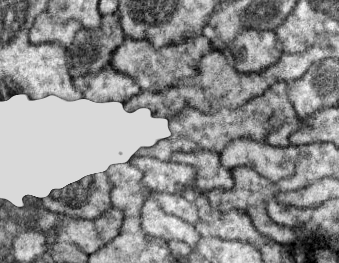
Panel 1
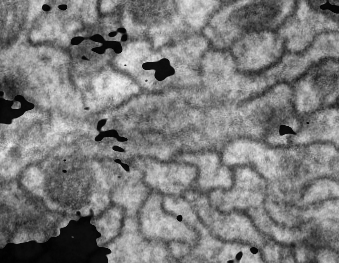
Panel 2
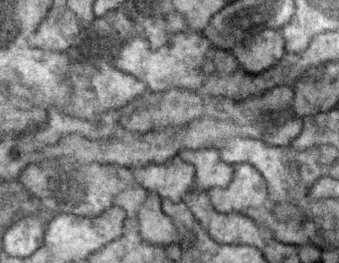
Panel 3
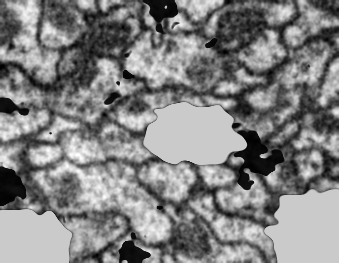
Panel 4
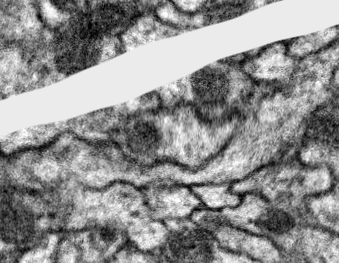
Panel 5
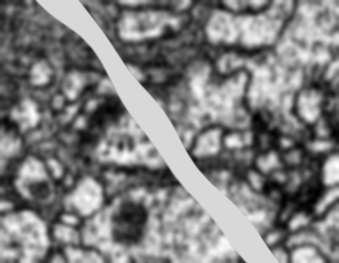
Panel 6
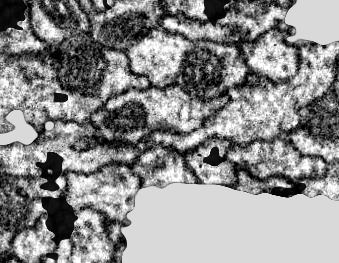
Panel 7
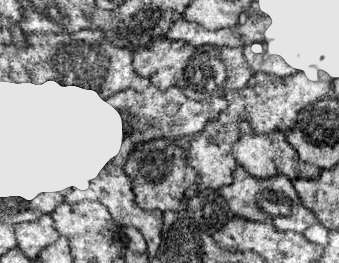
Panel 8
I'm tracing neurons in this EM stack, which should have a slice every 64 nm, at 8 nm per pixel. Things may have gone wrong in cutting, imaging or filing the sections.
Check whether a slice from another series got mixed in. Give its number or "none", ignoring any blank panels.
6

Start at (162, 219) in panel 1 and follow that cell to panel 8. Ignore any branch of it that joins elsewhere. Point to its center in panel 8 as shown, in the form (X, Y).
(112, 188)

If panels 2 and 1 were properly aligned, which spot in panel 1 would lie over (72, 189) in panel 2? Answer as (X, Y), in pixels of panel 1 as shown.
(72, 189)

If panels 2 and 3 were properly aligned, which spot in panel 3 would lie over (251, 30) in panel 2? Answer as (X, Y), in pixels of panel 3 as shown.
(252, 30)

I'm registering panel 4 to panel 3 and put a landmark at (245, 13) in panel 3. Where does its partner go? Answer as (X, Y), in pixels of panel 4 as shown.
(243, 13)

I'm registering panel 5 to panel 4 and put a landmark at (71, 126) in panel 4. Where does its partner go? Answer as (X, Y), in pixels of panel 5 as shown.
(79, 143)

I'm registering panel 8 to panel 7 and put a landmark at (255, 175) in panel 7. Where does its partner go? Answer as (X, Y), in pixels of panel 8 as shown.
(255, 174)

